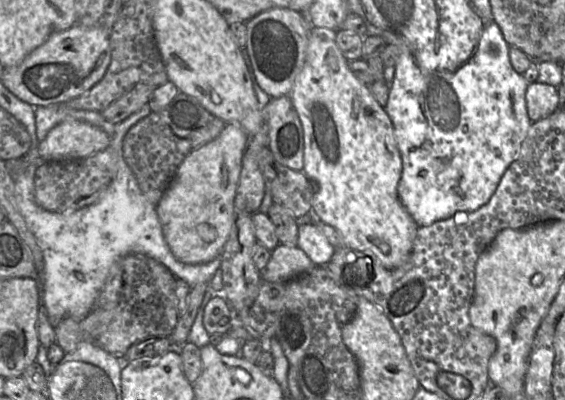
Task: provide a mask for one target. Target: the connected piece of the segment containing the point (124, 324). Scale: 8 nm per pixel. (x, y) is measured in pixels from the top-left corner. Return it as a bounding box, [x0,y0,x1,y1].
[55,253,179,359]

